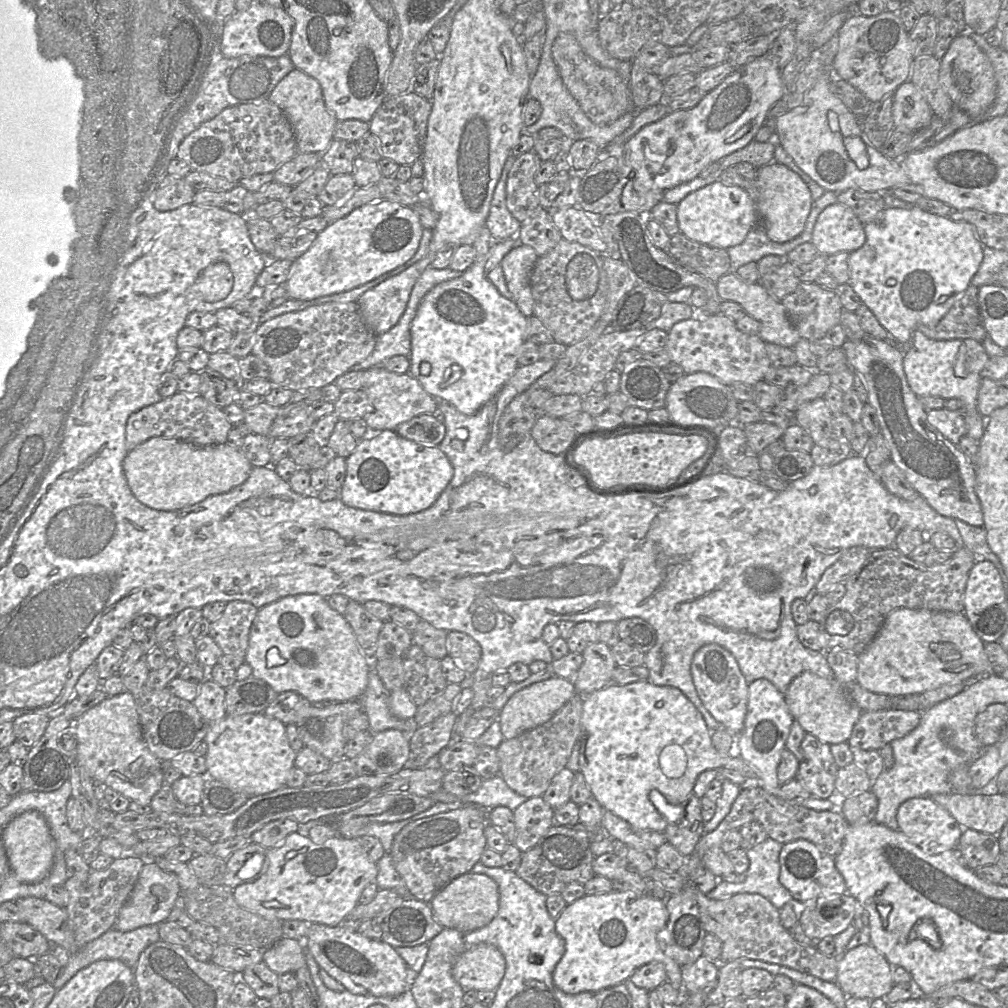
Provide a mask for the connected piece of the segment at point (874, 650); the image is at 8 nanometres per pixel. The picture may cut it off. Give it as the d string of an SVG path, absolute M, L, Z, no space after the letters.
M901 608L887 616L876 637L858 655L856 682L871 693L898 698L991 674L995 673L984 651L984 642L975 633L964 612Z

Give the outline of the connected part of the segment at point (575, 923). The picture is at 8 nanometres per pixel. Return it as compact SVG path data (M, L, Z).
M611 891L597 895L584 895L566 905L556 920L556 932L565 942L565 953L553 972L554 984L567 994L598 992L625 982L636 969L652 961L664 965L668 981L675 989L682 984L681 966L666 955L667 923L669 913L666 901L632 891Z

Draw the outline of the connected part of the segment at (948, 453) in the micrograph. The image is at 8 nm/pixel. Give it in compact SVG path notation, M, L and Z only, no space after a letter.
M866 335L858 341L847 340L841 349L844 350L848 365L861 377L868 391L868 403L876 411L881 433L891 453L891 461L904 473L912 487L940 515L972 526L984 526L983 511L975 492L975 467L955 444L929 424L927 411L908 384L903 367L904 353L899 345Z

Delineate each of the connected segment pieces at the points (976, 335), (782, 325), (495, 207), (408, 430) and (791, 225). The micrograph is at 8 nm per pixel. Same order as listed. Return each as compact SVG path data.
M970 284L937 326L919 325L917 330L932 340L974 339L982 343L988 334L980 313L978 292L979 288Z
M728 272L716 282L716 287L722 301L740 304L748 315L759 321L759 336L765 343L793 348L800 340L801 336L788 319L783 303L773 297L759 282L749 284L740 279L737 274Z
M510 154L504 164L501 177L493 193L489 214L485 223L495 241L489 250L485 263L487 278L498 289L500 294L507 299L512 299L512 294L507 287L500 264L506 254L517 244L521 244L516 236L522 224L510 213L506 205L506 182L508 173L516 158Z
M421 414L399 424L395 431L418 443L438 446L446 433L444 422L438 421L432 414Z
M772 161L757 169L756 209L758 225L762 224L767 236L775 243L785 243L798 237L804 230L813 199L807 184L787 166Z

